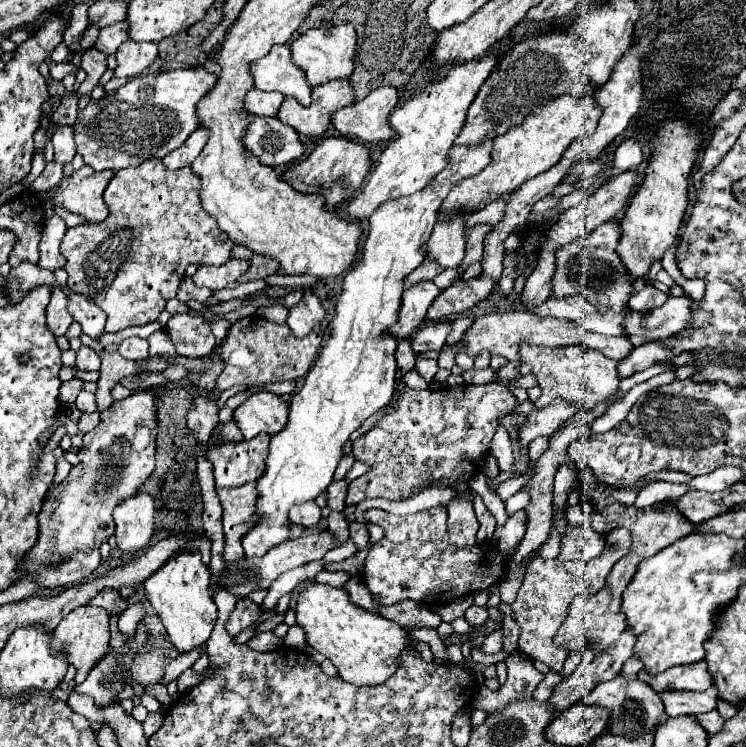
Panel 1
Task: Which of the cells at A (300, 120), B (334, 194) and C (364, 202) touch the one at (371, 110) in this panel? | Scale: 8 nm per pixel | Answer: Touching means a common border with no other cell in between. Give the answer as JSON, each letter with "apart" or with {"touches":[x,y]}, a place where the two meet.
{"A":{"touches":[339,109]},"B":{"touches":[354,138]},"C":{"touches":[391,127]}}

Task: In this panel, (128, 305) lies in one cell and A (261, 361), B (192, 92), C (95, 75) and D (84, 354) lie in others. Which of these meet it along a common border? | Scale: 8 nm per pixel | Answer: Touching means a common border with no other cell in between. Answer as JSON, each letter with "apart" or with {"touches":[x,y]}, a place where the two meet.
{"A":"apart","B":{"touches":[140,163]},"C":"apart","D":"apart"}

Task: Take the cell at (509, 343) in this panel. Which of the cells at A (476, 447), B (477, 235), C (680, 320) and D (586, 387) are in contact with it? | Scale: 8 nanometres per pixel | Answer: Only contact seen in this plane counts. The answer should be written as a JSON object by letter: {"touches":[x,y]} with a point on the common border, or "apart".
{"A":"apart","B":"apart","C":{"touches":[629,340]},"D":{"touches":[566,345]}}

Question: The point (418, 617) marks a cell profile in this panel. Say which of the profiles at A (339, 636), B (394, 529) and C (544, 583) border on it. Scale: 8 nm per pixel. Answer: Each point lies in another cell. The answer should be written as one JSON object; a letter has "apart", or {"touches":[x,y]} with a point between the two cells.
{"A":{"touches":[394,622]},"B":{"touches":[403,600]},"C":"apart"}

